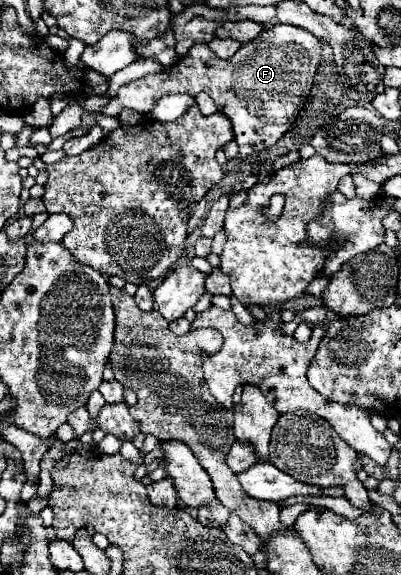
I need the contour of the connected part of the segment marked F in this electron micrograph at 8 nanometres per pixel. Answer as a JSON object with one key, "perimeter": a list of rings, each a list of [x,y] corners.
{"perimeter":[[[291,24],[271,26],[261,34],[261,38],[243,44],[231,60],[221,60],[219,56],[215,56],[215,52],[211,52],[207,44],[195,44],[189,54],[171,68],[171,72],[149,74],[141,80],[123,84],[119,88],[119,94],[105,106],[101,106],[101,110],[83,110],[79,128],[91,128],[95,124],[95,116],[117,118],[123,108],[147,114],[153,108],[155,100],[165,94],[185,92],[195,96],[203,90],[215,100],[219,112],[223,112],[231,120],[235,142],[239,144],[239,154],[249,156],[273,146],[295,122],[309,96],[319,58],[321,40],[305,28],[295,28]]]}

